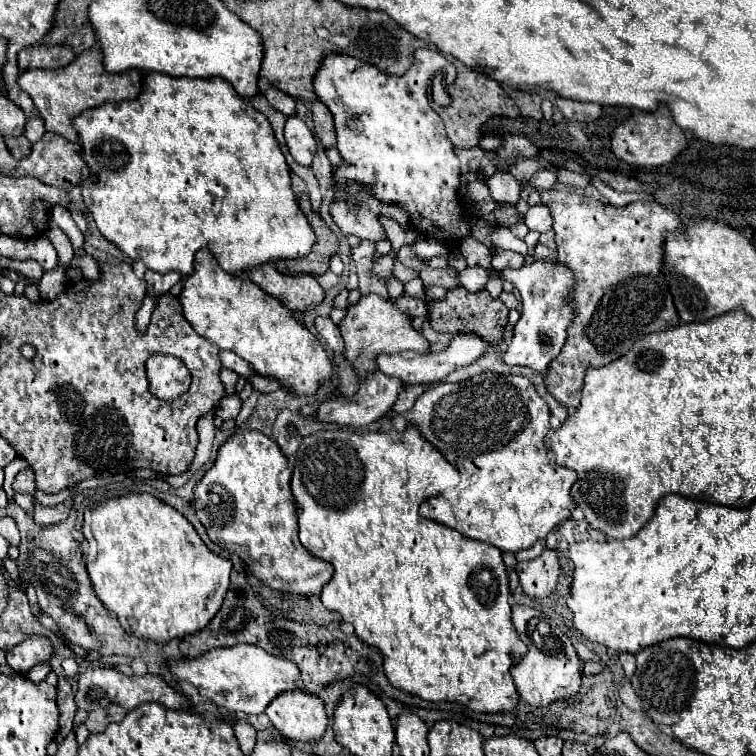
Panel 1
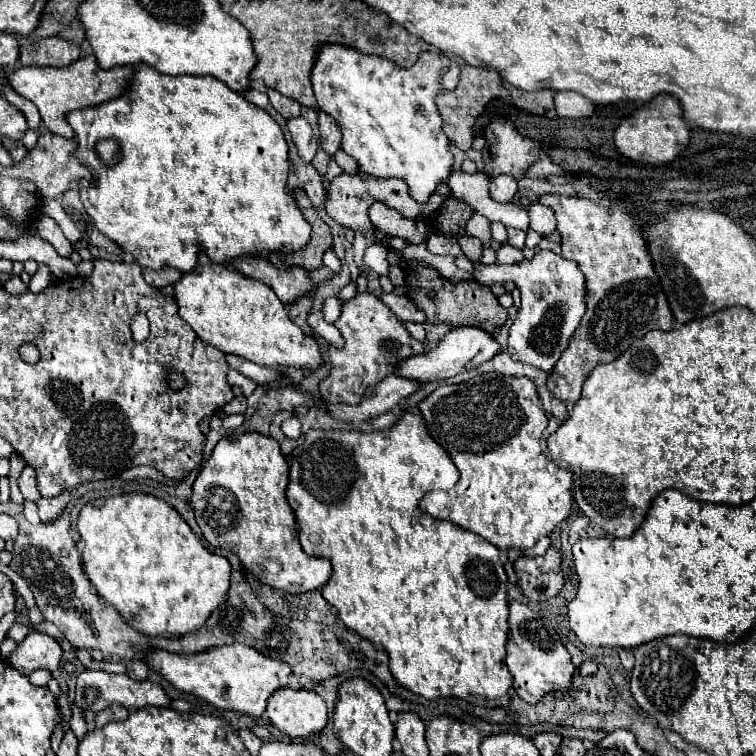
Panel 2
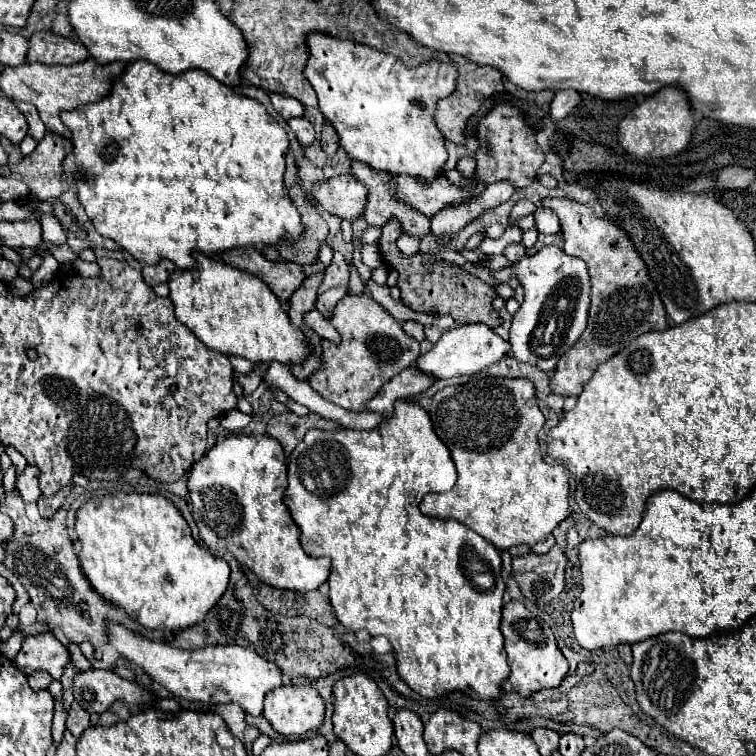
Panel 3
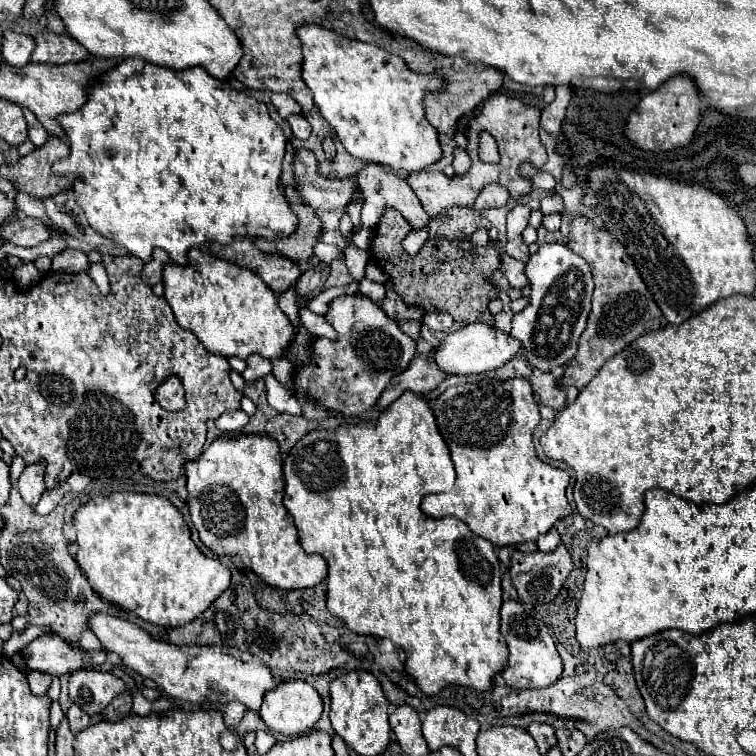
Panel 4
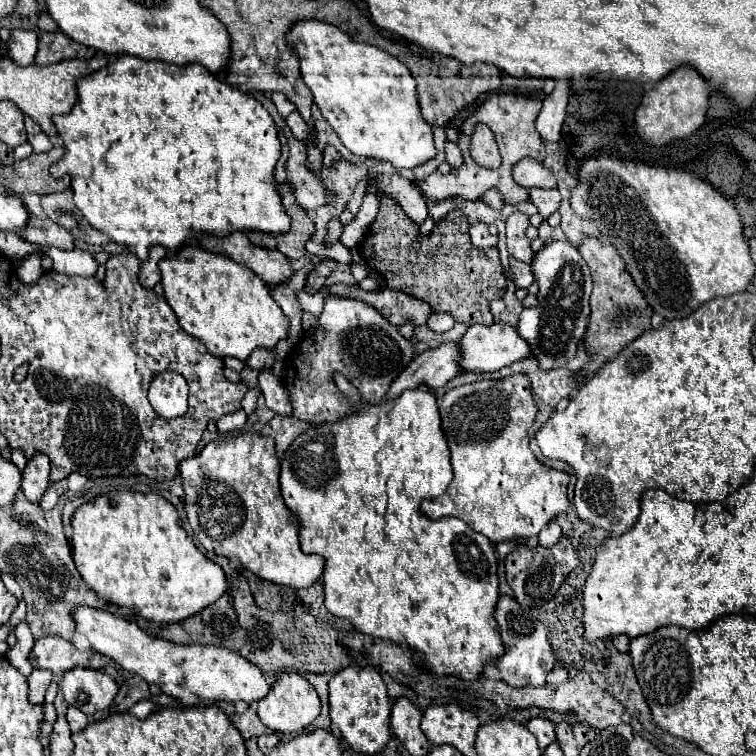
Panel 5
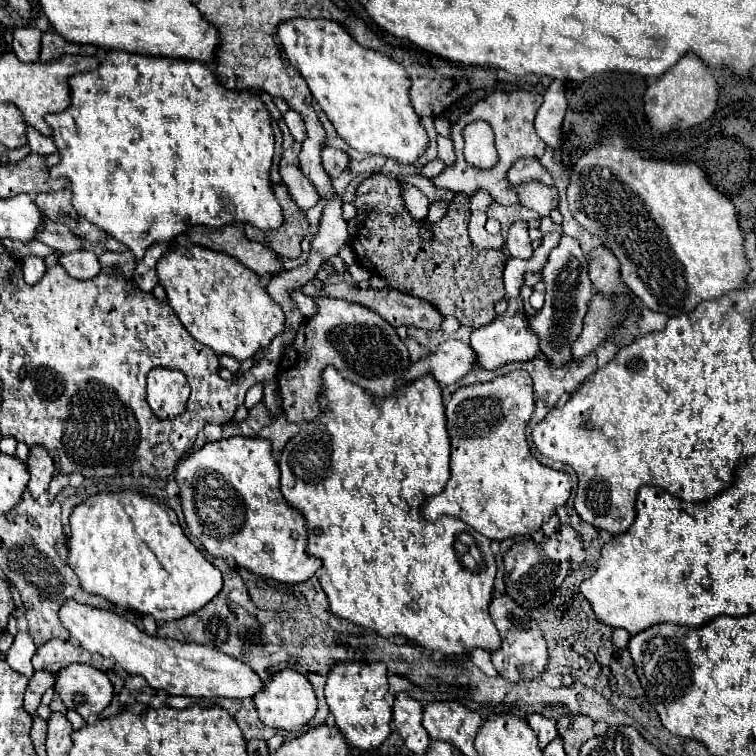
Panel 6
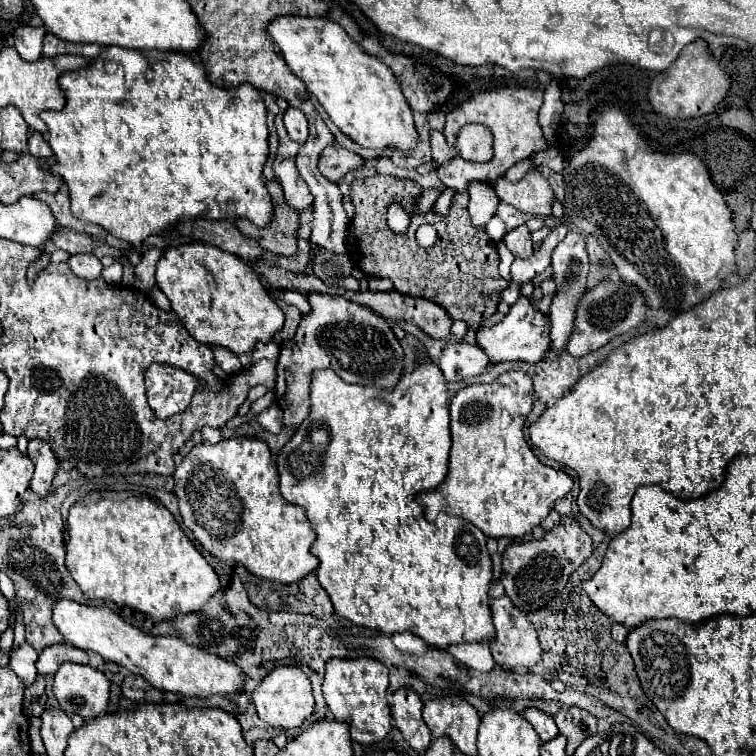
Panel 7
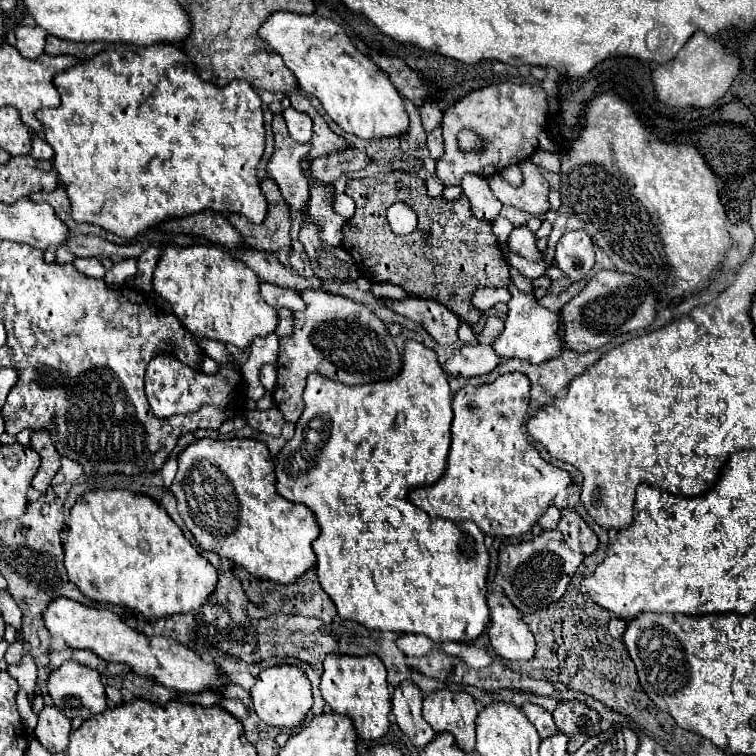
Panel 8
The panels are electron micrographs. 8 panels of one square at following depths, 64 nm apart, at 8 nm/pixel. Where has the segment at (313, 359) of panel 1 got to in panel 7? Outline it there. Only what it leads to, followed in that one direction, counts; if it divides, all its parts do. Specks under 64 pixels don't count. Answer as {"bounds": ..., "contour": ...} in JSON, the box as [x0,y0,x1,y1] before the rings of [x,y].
{"bounds":[156,244,284,354],"contour":[[[210,244],[168,248],[158,260],[156,284],[168,296],[172,310],[186,330],[202,344],[218,344],[244,354],[256,342],[270,342],[284,324],[280,306],[270,300],[252,268],[242,258]]]}

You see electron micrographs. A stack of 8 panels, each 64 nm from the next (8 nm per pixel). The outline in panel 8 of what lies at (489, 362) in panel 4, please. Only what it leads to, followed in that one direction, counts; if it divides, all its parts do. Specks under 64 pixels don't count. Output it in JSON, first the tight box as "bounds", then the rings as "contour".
{"bounds":[492,280,564,364],"contour":[[[512,280],[508,290],[510,290],[510,300],[508,300],[510,312],[504,320],[504,332],[492,344],[496,354],[500,354],[502,358],[522,358],[528,360],[530,364],[540,364],[548,358],[560,356],[560,352],[564,352],[564,338],[560,336],[560,316],[540,306],[534,292],[518,290],[512,284]]]}

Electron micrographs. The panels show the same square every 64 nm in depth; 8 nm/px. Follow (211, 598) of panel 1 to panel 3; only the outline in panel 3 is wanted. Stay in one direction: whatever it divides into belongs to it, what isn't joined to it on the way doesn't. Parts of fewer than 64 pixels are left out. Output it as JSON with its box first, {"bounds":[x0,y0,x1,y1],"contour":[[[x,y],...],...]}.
{"bounds":[76,492,230,630],"contour":[[[116,492],[102,500],[88,500],[76,512],[76,534],[82,544],[78,560],[92,588],[110,604],[124,608],[146,628],[182,630],[202,622],[206,612],[222,598],[228,586],[230,566],[194,542],[188,522],[164,496]]]}

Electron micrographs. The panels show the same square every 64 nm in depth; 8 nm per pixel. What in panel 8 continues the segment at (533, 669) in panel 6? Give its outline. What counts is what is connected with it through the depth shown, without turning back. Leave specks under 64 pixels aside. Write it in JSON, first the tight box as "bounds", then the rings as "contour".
{"bounds":[488,592,534,660],"contour":[[[488,592],[490,608],[488,638],[496,654],[508,660],[530,660],[534,656],[534,636],[522,620],[522,614],[512,608],[502,592]]]}

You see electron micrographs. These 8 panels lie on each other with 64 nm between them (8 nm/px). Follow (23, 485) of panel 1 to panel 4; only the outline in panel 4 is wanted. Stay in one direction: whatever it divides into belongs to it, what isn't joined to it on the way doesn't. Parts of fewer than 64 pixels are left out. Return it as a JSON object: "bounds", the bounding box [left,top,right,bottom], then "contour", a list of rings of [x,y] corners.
{"bounds":[18,460,46,506],"contour":[[[40,460],[40,462],[30,464],[28,468],[24,468],[24,472],[18,478],[20,496],[30,506],[36,506],[42,492],[46,490],[44,488],[44,472],[46,472],[46,464],[44,464],[44,460]]]}

